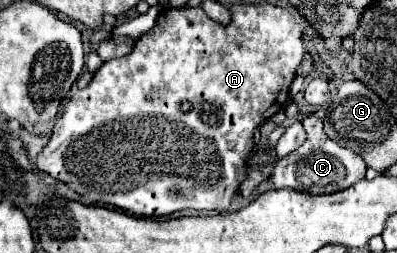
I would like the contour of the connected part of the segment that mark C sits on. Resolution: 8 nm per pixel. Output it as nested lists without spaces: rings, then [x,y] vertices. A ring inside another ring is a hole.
[[[309,115],[303,119],[303,127],[307,133],[307,141],[303,143],[303,147],[299,147],[295,153],[283,157],[275,165],[271,181],[277,189],[289,187],[289,189],[303,191],[303,193],[325,195],[325,193],[343,191],[365,177],[365,171],[367,171],[365,161],[359,155],[355,155],[351,149],[345,149],[345,147],[337,145],[335,141],[331,141],[323,131],[321,119],[317,119],[315,115]]]

